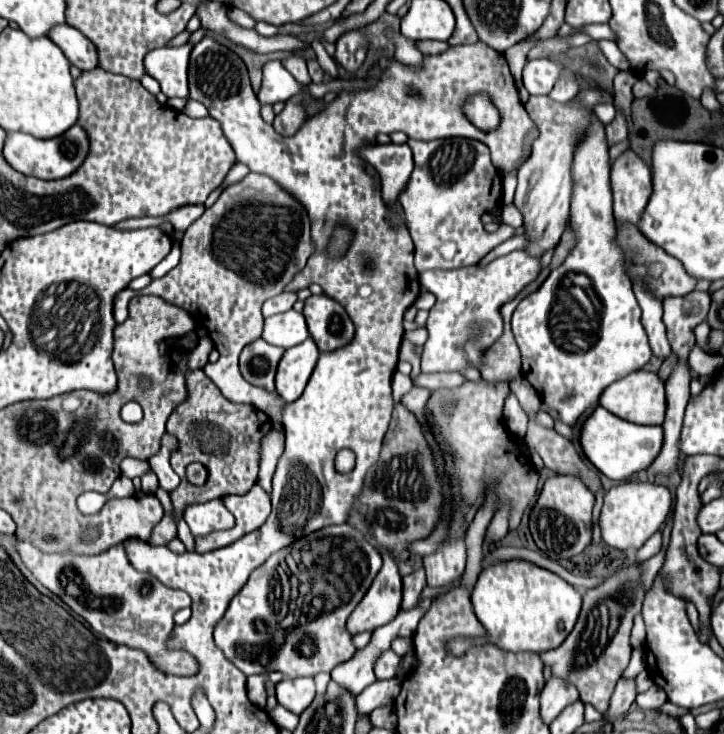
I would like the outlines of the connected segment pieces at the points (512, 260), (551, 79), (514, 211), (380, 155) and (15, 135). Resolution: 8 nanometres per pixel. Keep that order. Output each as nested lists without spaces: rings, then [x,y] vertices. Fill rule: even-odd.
[[[525,250],[499,256],[487,266],[467,266],[457,270],[427,270],[419,274],[421,286],[437,296],[435,306],[429,310],[427,332],[429,338],[423,346],[421,372],[453,372],[461,368],[481,368],[483,354],[503,334],[501,306],[511,302],[525,286],[537,280],[541,272],[541,258]]]
[[[539,58],[533,62],[527,62],[523,68],[523,86],[529,94],[541,96],[549,94],[559,76],[563,74],[565,66],[559,62],[553,62],[549,58]]]
[[[505,204],[501,210],[501,222],[519,228],[519,226],[523,226],[523,216],[521,216],[519,208],[515,208],[515,204]]]
[[[387,144],[387,146],[369,146],[363,150],[365,160],[379,172],[381,176],[381,190],[389,194],[393,200],[405,188],[411,170],[414,168],[411,148],[407,144]]]
[[[79,124],[69,128],[65,134],[57,136],[57,138],[49,138],[49,140],[39,140],[39,138],[27,136],[23,132],[11,132],[11,134],[7,134],[5,148],[3,148],[5,160],[15,170],[19,170],[21,174],[27,174],[27,176],[41,178],[41,180],[57,180],[57,178],[71,176],[83,164],[83,160],[87,158],[87,152],[89,152],[89,136]]]

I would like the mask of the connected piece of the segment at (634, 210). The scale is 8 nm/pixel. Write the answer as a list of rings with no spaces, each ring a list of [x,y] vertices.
[[[623,152],[611,166],[613,212],[621,226],[633,224],[639,228],[641,214],[651,196],[651,170],[633,152]]]

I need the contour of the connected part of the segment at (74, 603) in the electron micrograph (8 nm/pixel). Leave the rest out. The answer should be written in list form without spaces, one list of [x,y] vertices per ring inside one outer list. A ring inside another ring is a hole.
[[[19,542],[17,550],[35,578],[57,594],[73,612],[83,616],[95,632],[103,634],[115,644],[143,650],[153,660],[153,666],[165,674],[193,676],[197,672],[199,662],[195,658],[181,658],[179,650],[171,650],[167,646],[173,630],[173,614],[191,606],[189,594],[167,588],[159,580],[153,580],[153,576],[147,578],[143,572],[135,570],[127,560],[123,544],[115,544],[111,550],[93,556],[73,552],[45,554],[31,542]]]

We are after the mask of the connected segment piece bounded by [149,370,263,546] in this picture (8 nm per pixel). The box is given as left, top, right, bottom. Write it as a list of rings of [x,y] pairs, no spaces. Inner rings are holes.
[[[193,370],[187,374],[187,390],[187,402],[177,406],[167,420],[167,432],[177,438],[177,448],[171,452],[171,466],[179,474],[181,484],[169,494],[174,506],[173,513],[165,514],[152,530],[149,544],[154,546],[166,546],[177,537],[176,519],[183,516],[183,508],[187,504],[209,502],[229,494],[245,494],[257,482],[259,474],[263,432],[257,410],[253,406],[233,404],[223,398],[219,388],[215,388],[213,380],[207,378],[203,370]],[[191,462],[201,462],[207,468],[209,478],[203,486],[193,486],[187,482],[185,468]]]

